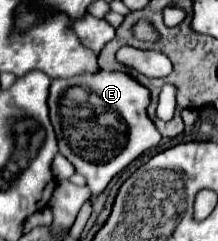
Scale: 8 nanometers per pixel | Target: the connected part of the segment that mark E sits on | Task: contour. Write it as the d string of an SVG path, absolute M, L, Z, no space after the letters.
M98 71L96 75L82 75L82 77L52 81L48 107L50 107L52 125L58 137L60 153L76 167L80 175L88 179L88 187L92 195L102 193L116 173L120 173L126 165L130 165L146 149L152 149L154 145L158 145L160 133L146 115L148 103L150 103L150 91L122 71L112 71L112 73Z

